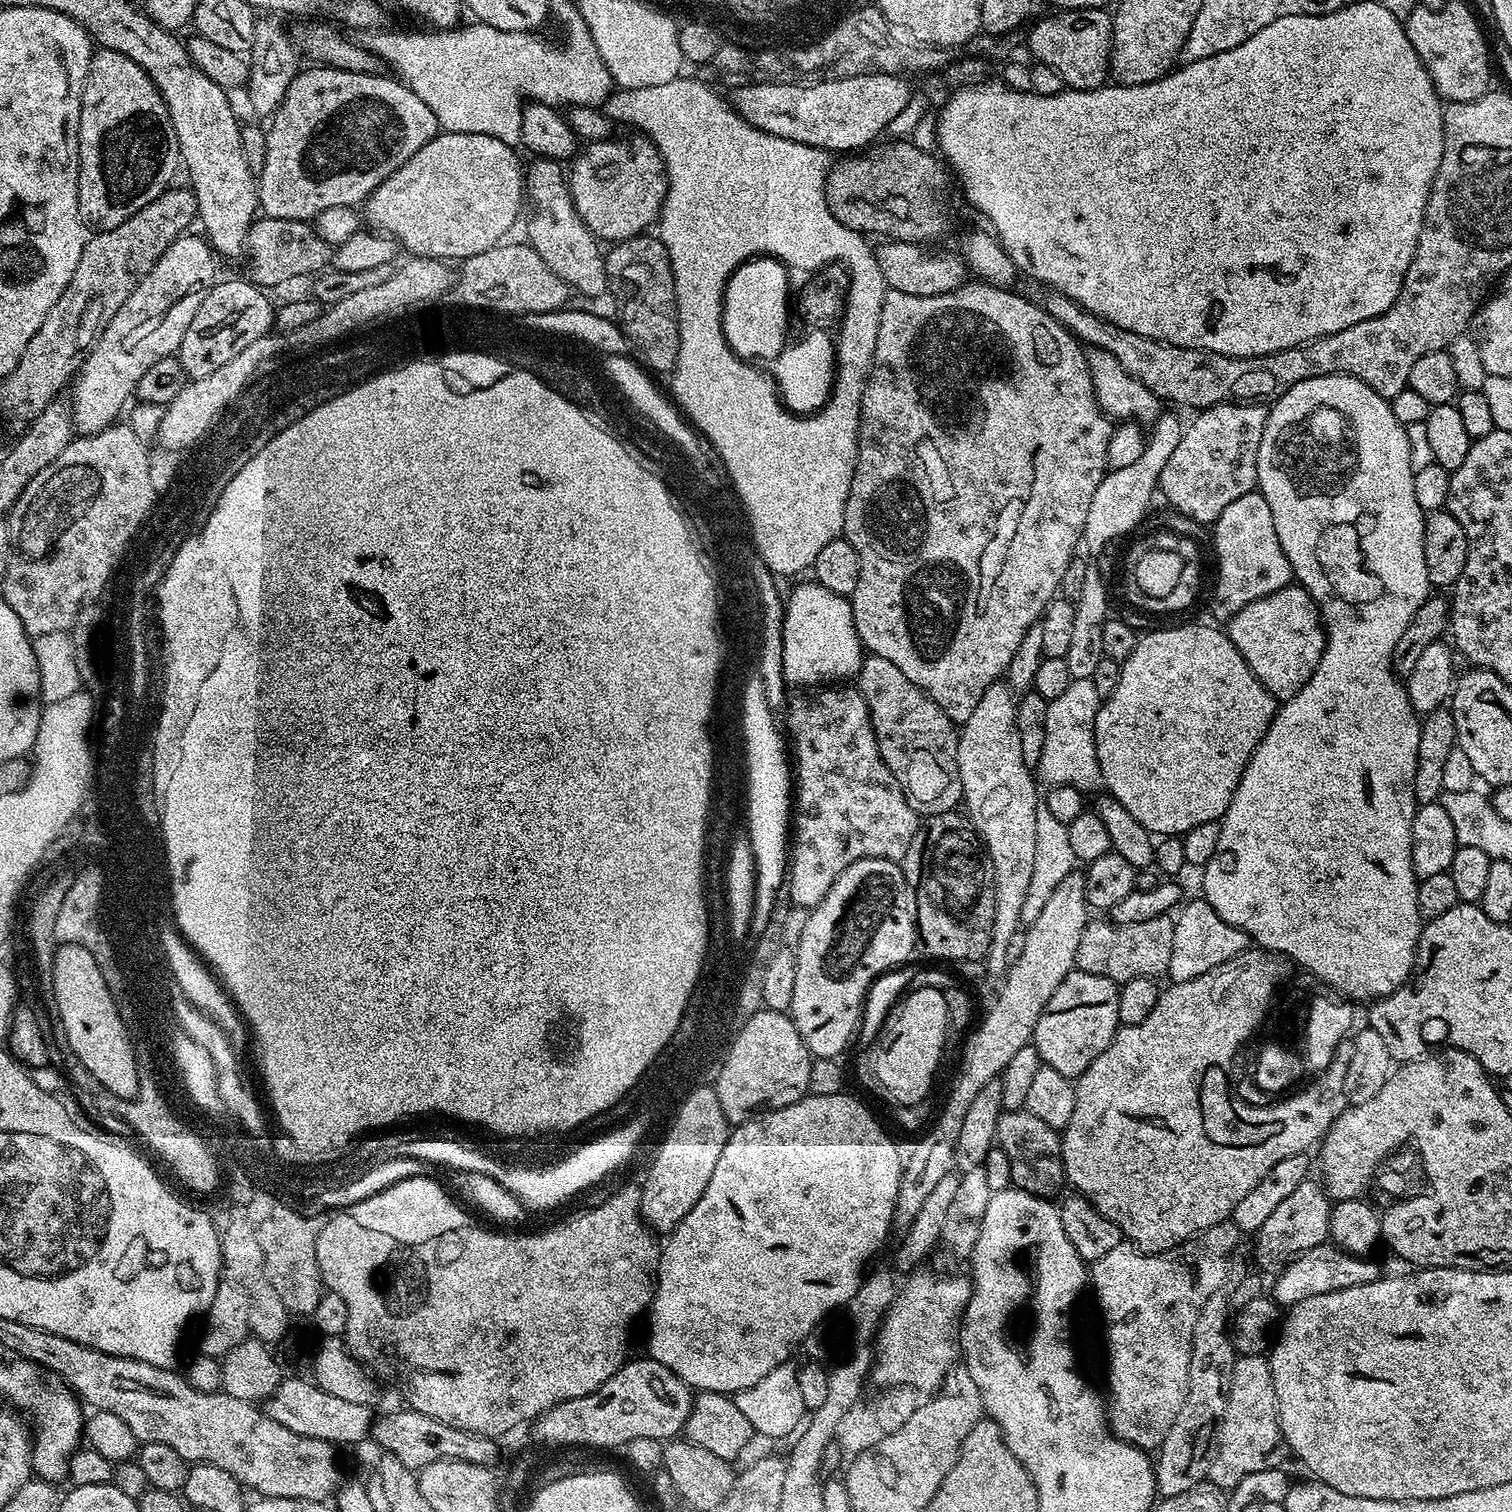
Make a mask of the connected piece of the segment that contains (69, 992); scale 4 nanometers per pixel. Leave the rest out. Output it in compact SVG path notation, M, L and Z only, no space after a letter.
M64 948L64 950L60 952L60 957L57 960L56 988L57 1000L60 1000L61 1016L64 1016L65 1028L68 1030L69 1039L72 1040L73 1047L71 1053L77 1056L86 1070L91 1069L93 1072L96 1072L96 1076L100 1077L100 1081L104 1081L104 1084L108 1084L113 1092L119 1092L119 1096L128 1095L129 1092L132 1092L132 1089L138 1087L138 1062L135 1061L135 1046L132 1044L132 1036L122 1020L122 1014L117 1007L112 1006L115 1000L111 996L108 986L104 985L103 980L101 980L100 972L96 970L96 965L92 963L92 958L88 956L86 952L81 951L80 948Z

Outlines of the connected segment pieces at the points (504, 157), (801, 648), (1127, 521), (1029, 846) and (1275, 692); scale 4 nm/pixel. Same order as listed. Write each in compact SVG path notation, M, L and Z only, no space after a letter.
M441 131L434 139L432 139L430 142L426 142L426 146L422 146L422 150L418 150L418 154L414 154L414 158L410 158L410 162L406 162L399 170L397 170L394 174L390 174L387 178L384 179L382 183L378 185L375 190L373 190L372 193L368 196L367 200L364 201L362 205L362 216L365 221L368 220L373 229L379 230L381 233L387 234L392 237L393 240L396 241L397 245L401 249L404 248L406 251L408 251L408 254L411 254L413 257L418 256L429 256L431 260L442 260L445 262L453 262L452 260L456 260L455 262L462 262L466 258L470 258L474 254L482 254L482 250L490 250L495 244L501 243L505 239L504 236L507 234L508 231L511 230L512 227L516 224L516 215L520 212L520 204L522 208L522 201L525 199L526 196L526 189L524 187L524 174L525 169L522 167L520 168L520 160L518 157L516 157L516 151L517 149L513 147L513 145L507 144L506 142L502 142L498 138L490 138L490 134L470 134L469 132L446 132Z
M809 582L809 584L800 584L792 593L787 593L786 603L784 606L784 678L789 685L792 684L804 684L800 686L820 686L825 682L844 682L844 680L849 676L849 678L855 677L860 671L862 662L864 661L866 655L866 649L863 644L861 644L858 638L858 630L854 626L854 618L852 617L852 605L850 603L849 597L839 596L834 594L834 590L826 590L826 586L817 584L815 582Z
M1161 411L1160 416L1150 428L1142 458L1130 466L1122 466L1105 472L1098 490L1094 490L1094 498L1090 498L1090 510L1086 514L1086 526L1082 537L1083 547L1092 552L1100 552L1115 536L1124 536L1132 532L1144 520L1148 507L1152 504L1152 495L1157 495L1160 486L1162 466L1174 454L1174 446L1182 438L1186 424L1174 413Z
M1007 683L991 684L982 694L974 714L966 718L958 735L958 774L962 782L963 807L980 835L991 865L994 866L995 914L991 928L991 942L984 961L987 973L1003 977L1009 966L1005 955L1007 942L1020 929L1021 910L1034 870L1036 821L1036 784L1032 781L1033 769L1022 758L1022 745L1016 725L1017 697Z
M1289 586L1269 596L1242 606L1238 614L1227 617L1226 635L1242 654L1246 666L1262 682L1273 700L1288 700L1314 674L1324 653L1324 629L1320 623L1320 611L1310 598L1310 594L1299 586Z

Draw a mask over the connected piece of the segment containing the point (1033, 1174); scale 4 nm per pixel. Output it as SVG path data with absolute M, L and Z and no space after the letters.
M1027 1110L1001 1111L996 1127L996 1144L1010 1158L1013 1185L1035 1196L1055 1197L1060 1187L1065 1187L1064 1163L1060 1153L1062 1136L1057 1129L1046 1126L1042 1118L1034 1118Z

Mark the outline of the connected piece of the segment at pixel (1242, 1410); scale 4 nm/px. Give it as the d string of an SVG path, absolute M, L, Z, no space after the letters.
M1237 1356L1228 1379L1226 1406L1216 1428L1216 1443L1208 1462L1207 1483L1214 1488L1231 1490L1242 1482L1242 1478L1246 1478L1246 1474L1281 1467L1285 1463L1283 1451L1269 1357Z

